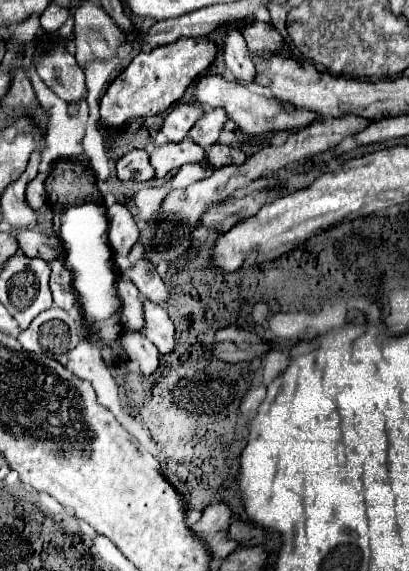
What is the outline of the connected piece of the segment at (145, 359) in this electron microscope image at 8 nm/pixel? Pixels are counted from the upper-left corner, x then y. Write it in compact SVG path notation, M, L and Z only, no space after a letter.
M123 327L119 343L121 343L121 349L127 353L127 357L139 365L143 375L151 375L157 369L159 351L157 347L153 347L151 341L145 339L141 331L127 331Z

